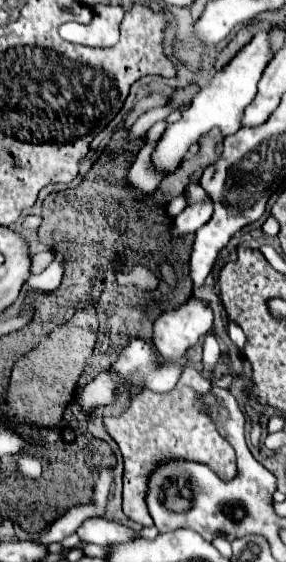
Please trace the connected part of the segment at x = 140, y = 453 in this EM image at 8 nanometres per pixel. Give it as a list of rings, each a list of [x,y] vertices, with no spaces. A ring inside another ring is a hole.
[[[189,367],[183,371],[173,391],[163,393],[163,397],[151,390],[143,390],[133,397],[129,409],[123,411],[119,417],[105,417],[105,427],[109,435],[117,441],[125,461],[123,513],[143,527],[153,525],[153,519],[149,519],[149,511],[145,505],[145,491],[147,477],[159,461],[165,461],[169,457],[201,461],[209,465],[221,479],[233,479],[237,473],[233,447],[217,433],[215,425],[207,419],[207,415],[201,415],[203,411],[197,409],[201,405],[195,397],[197,393],[207,391],[206,388],[209,388],[208,381],[195,368]]]

